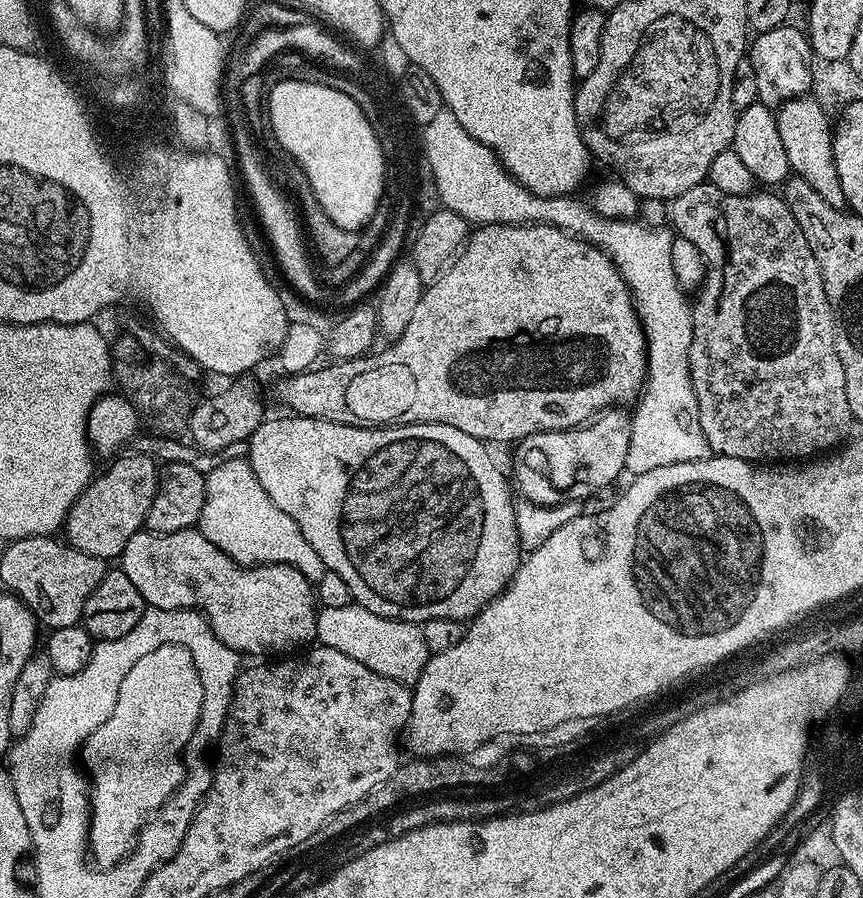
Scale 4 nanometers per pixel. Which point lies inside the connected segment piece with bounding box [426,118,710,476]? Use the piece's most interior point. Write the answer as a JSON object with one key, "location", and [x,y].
{"location":[666,430]}

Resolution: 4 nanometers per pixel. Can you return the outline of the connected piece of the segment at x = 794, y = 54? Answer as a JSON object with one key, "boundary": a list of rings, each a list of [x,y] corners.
{"boundary":[[[791,23],[782,25],[774,30],[755,33],[750,44],[750,59],[754,66],[754,74],[758,81],[758,101],[775,110],[788,100],[799,96],[809,95],[814,79],[811,70],[814,53],[811,44],[808,43],[807,35]]]}

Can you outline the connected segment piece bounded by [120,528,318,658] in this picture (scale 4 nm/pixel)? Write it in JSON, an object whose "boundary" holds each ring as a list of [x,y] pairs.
{"boundary":[[[188,529],[186,531],[171,532],[168,535],[141,530],[134,534],[130,541],[126,542],[126,549],[120,557],[120,567],[126,574],[130,582],[138,589],[138,594],[142,594],[145,605],[149,608],[161,608],[162,610],[178,610],[179,608],[191,608],[198,610],[200,615],[208,619],[208,627],[214,630],[214,634],[222,642],[226,642],[226,646],[230,646],[236,652],[252,656],[260,656],[256,658],[276,658],[285,654],[292,654],[308,645],[311,645],[316,640],[317,632],[317,611],[318,602],[315,598],[315,589],[313,583],[291,564],[262,564],[245,566],[236,564],[229,558],[224,551],[218,550],[216,546],[208,538],[206,538],[199,529]]]}

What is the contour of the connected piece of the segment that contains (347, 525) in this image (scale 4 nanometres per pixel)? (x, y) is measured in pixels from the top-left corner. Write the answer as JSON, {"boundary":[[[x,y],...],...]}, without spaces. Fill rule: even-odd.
{"boundary":[[[284,414],[281,420],[265,419],[256,428],[256,432],[247,441],[246,459],[251,464],[254,474],[258,478],[258,482],[262,482],[262,490],[266,490],[266,494],[270,494],[276,501],[278,510],[286,510],[286,514],[290,514],[290,518],[294,518],[294,522],[298,522],[298,526],[302,530],[302,534],[306,538],[306,542],[310,542],[314,546],[314,554],[318,554],[318,558],[322,558],[325,569],[334,574],[342,574],[346,578],[346,582],[352,591],[352,599],[355,603],[362,605],[366,610],[374,610],[374,614],[382,614],[386,618],[394,618],[395,620],[405,620],[411,624],[427,625],[430,620],[438,618],[450,618],[461,622],[467,621],[469,618],[480,613],[480,609],[484,607],[488,601],[493,600],[495,596],[499,596],[508,583],[514,578],[514,574],[520,568],[522,559],[522,549],[520,547],[520,539],[516,530],[516,504],[512,500],[513,489],[510,487],[509,477],[492,461],[492,456],[488,453],[489,445],[485,441],[474,438],[470,434],[462,434],[462,430],[454,430],[454,426],[442,426],[441,424],[397,424],[395,426],[361,426],[358,424],[335,424],[329,420],[316,420],[313,416],[298,416],[295,414]]]}

